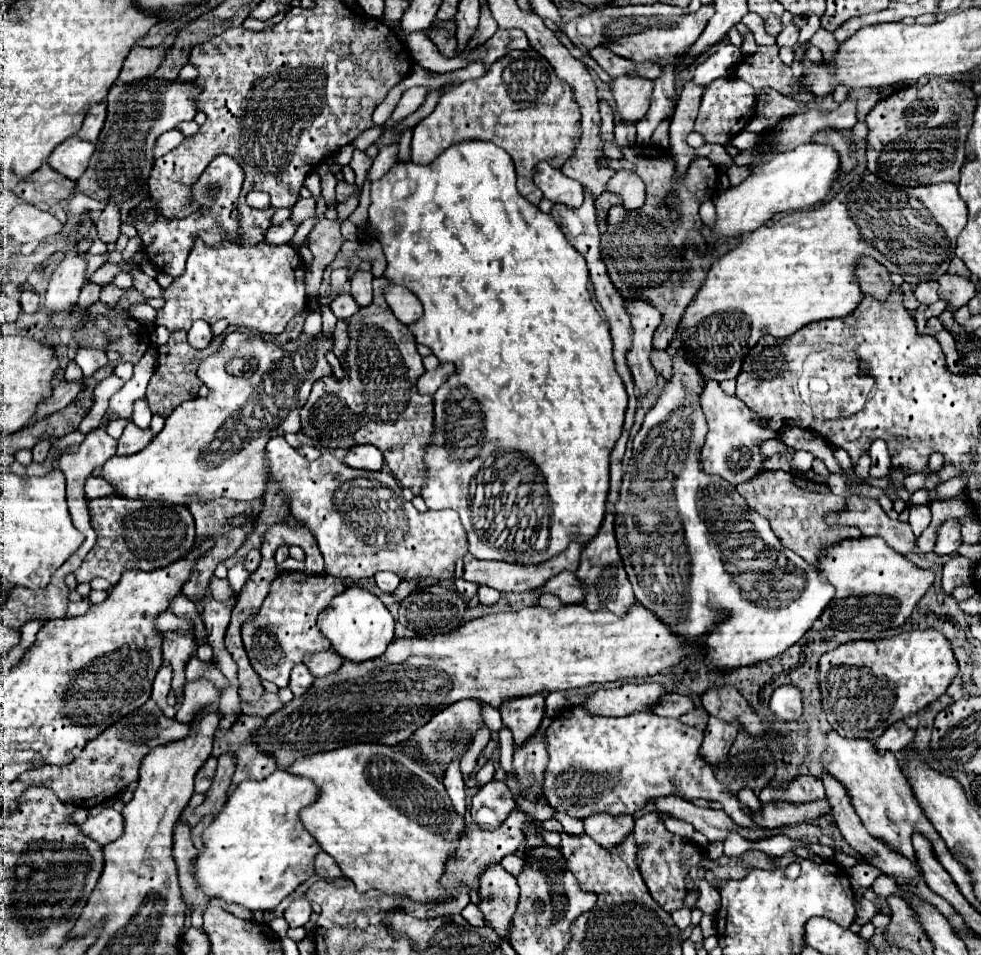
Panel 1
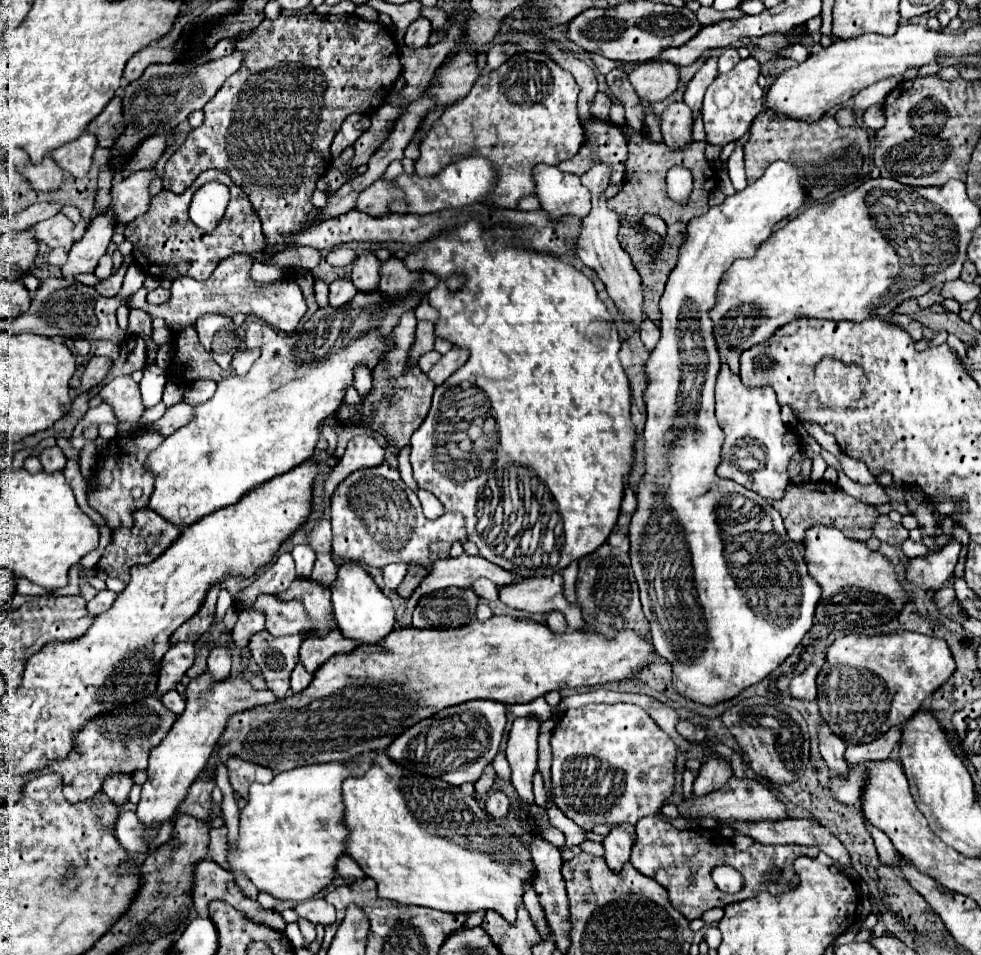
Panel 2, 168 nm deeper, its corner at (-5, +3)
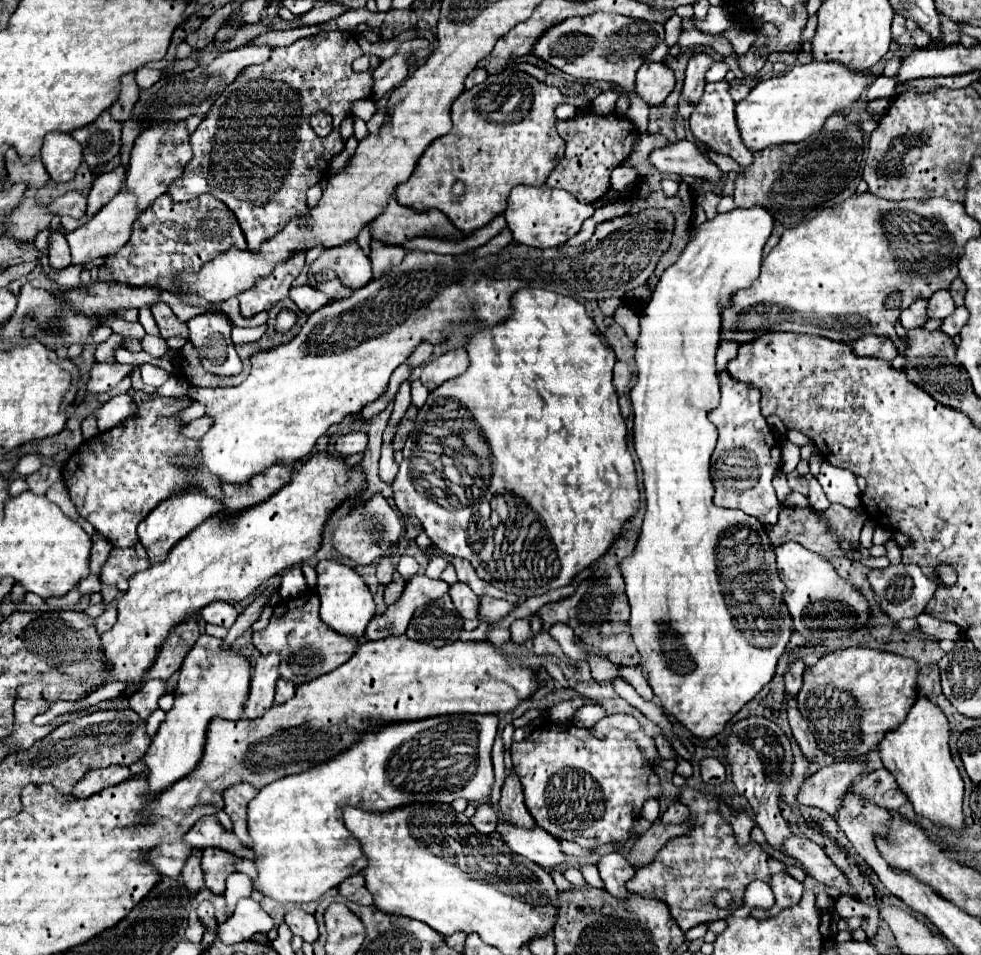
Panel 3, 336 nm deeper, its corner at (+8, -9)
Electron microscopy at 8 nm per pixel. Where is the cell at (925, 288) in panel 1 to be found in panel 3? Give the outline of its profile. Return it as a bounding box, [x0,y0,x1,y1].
[901,300,927,330]

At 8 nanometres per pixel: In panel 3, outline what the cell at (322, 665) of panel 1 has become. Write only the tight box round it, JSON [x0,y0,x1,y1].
[253,594,359,684]

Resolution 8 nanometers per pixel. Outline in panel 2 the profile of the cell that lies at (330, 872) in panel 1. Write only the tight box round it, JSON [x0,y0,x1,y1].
[338,856,366,884]

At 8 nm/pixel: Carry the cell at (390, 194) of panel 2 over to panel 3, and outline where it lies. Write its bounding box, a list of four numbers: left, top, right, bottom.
[369,196,463,244]

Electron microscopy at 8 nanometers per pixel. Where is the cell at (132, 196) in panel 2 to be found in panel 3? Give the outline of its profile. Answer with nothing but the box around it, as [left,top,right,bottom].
[125,122,191,212]

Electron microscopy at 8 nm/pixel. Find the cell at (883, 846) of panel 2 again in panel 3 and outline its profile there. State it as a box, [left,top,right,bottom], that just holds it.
[797,760,865,816]

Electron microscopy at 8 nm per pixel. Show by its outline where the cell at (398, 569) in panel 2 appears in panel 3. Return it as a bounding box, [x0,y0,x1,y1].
[377,556,395,586]

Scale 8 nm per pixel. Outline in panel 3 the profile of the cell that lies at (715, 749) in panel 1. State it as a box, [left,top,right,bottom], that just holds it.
[661,800,689,824]

